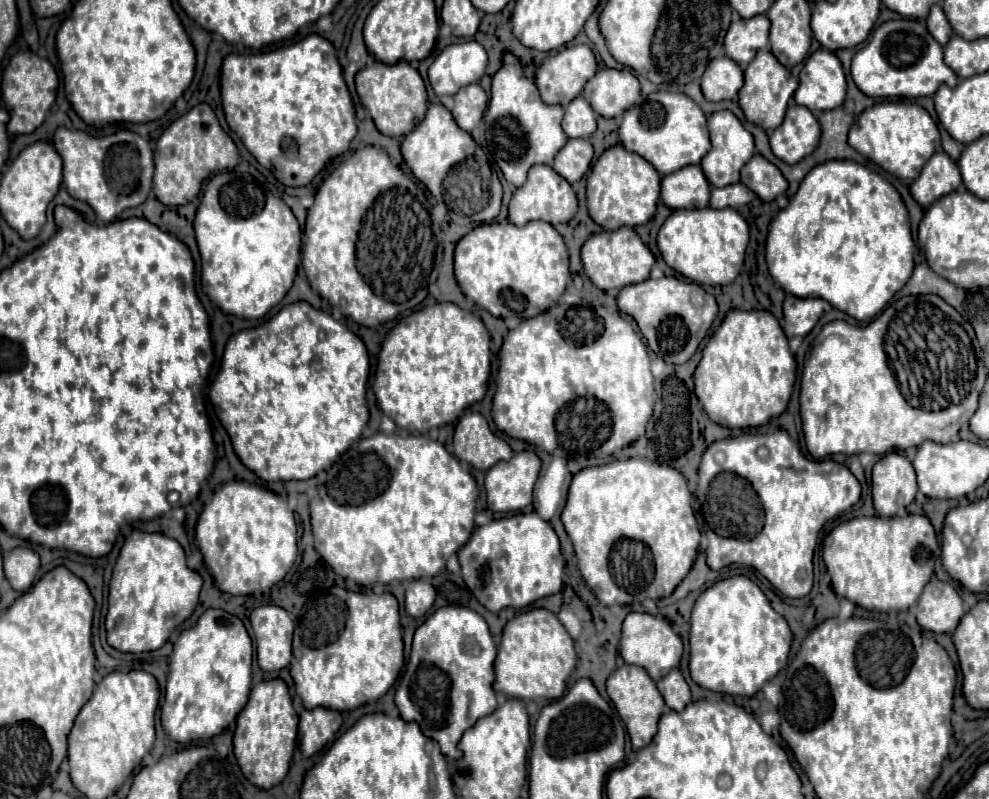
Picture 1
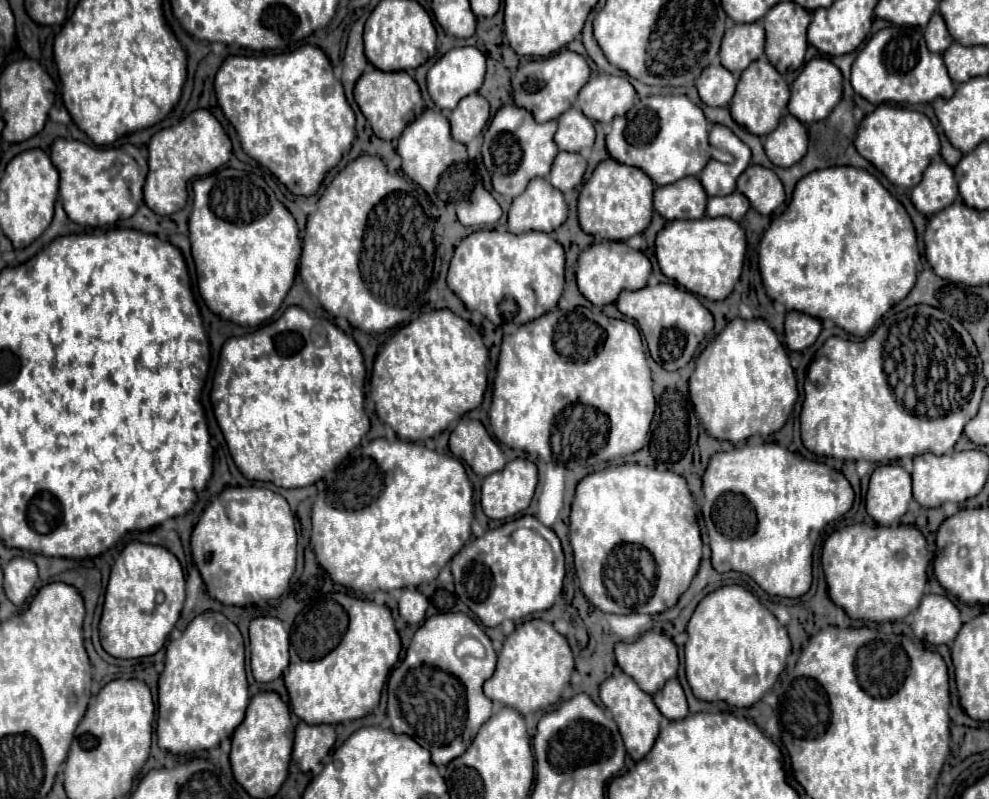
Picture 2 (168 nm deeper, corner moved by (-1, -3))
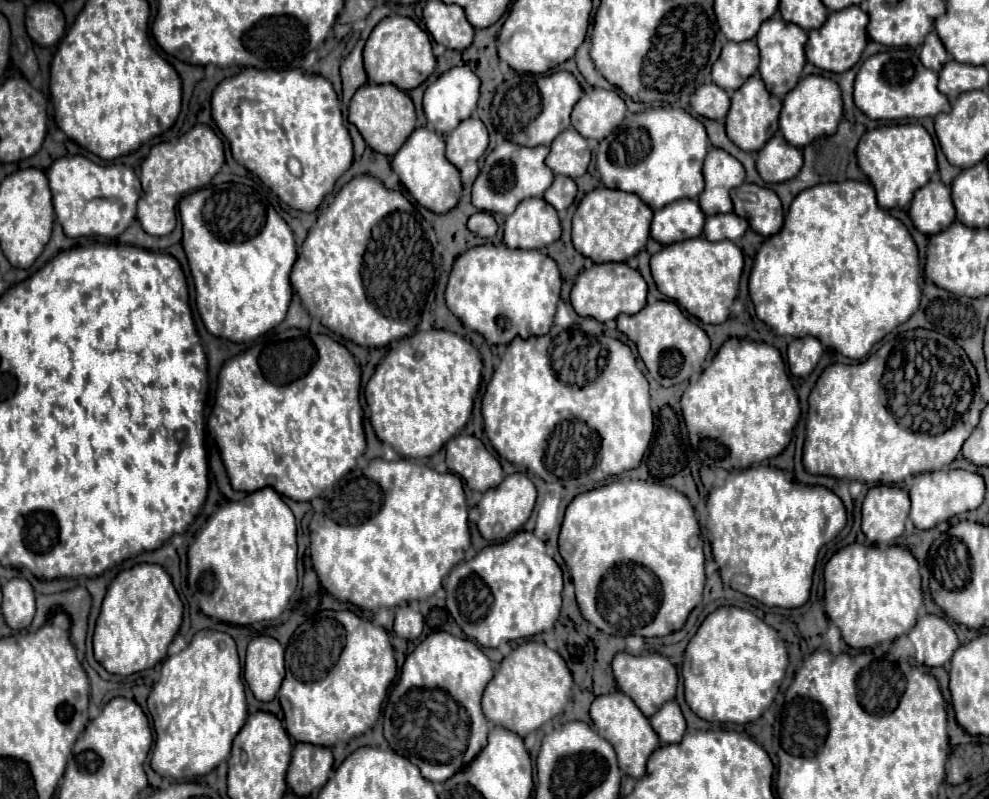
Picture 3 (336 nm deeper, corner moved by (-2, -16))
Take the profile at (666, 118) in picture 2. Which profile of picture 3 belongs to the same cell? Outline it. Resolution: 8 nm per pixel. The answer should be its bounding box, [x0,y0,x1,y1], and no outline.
[597,108,709,210]

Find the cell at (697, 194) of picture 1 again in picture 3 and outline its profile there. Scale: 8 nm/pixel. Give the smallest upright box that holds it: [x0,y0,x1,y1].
[651,198,705,244]

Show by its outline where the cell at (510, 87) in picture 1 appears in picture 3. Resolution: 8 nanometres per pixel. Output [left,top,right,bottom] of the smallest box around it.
[473,140,555,216]

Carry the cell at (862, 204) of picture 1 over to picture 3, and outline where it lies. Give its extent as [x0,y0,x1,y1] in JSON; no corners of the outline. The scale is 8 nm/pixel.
[749,180,921,360]

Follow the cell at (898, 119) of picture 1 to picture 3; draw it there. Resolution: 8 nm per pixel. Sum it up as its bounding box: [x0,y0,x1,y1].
[857,124,937,208]

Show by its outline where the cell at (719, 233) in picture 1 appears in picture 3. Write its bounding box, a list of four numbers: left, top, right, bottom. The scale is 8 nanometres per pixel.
[651,236,743,324]

